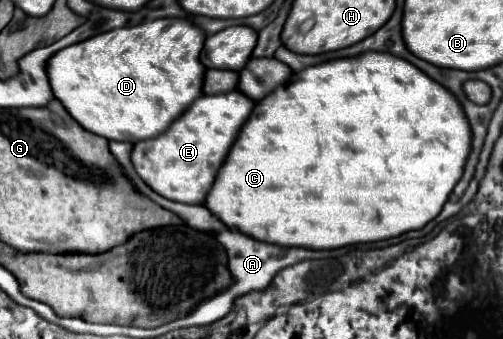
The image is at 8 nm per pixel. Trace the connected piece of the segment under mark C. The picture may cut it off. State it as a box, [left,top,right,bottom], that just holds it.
[204,51,472,249]

